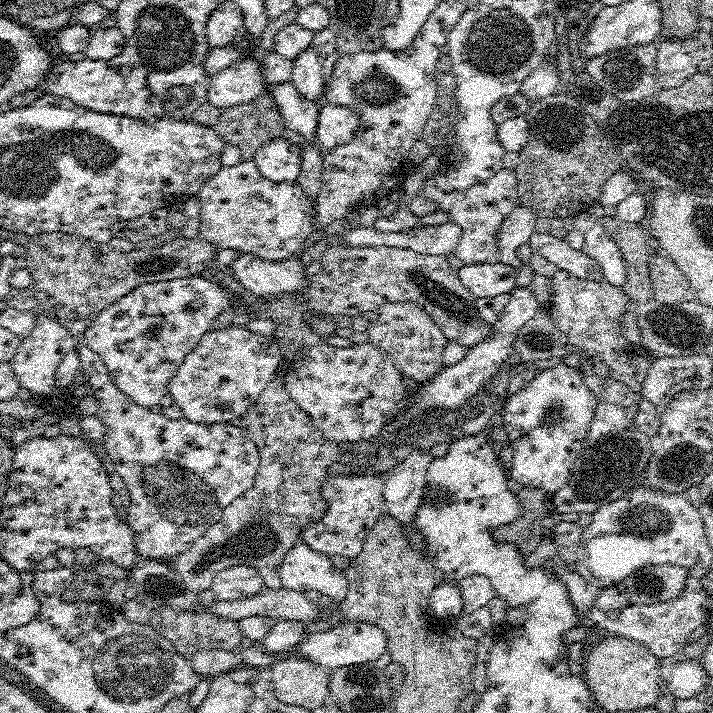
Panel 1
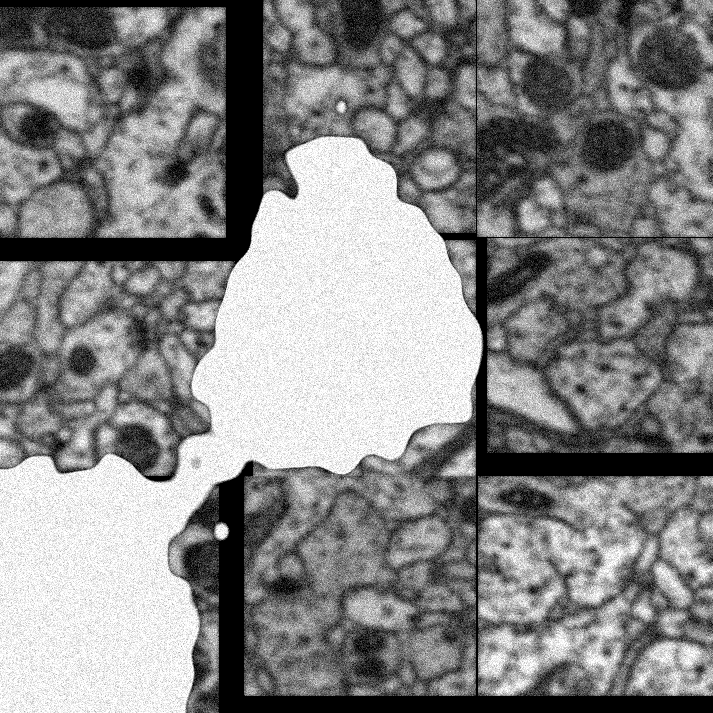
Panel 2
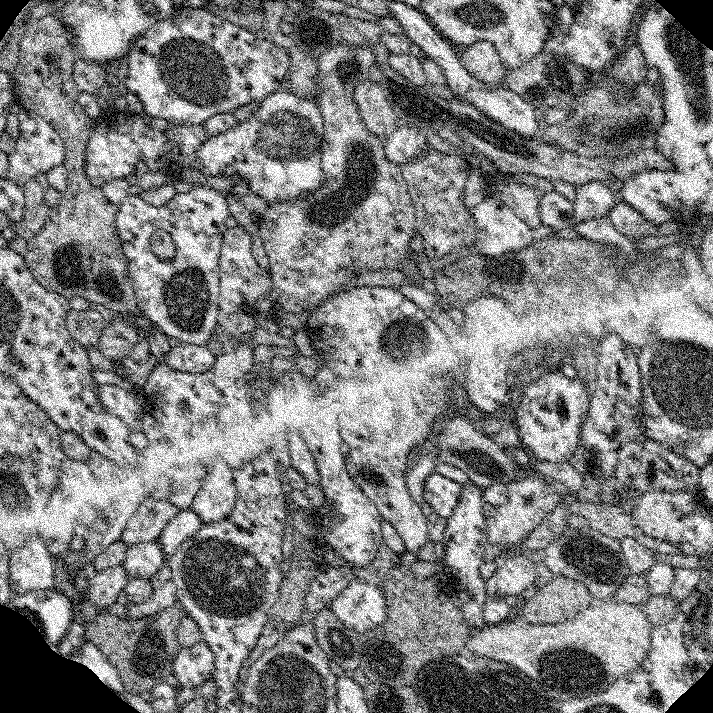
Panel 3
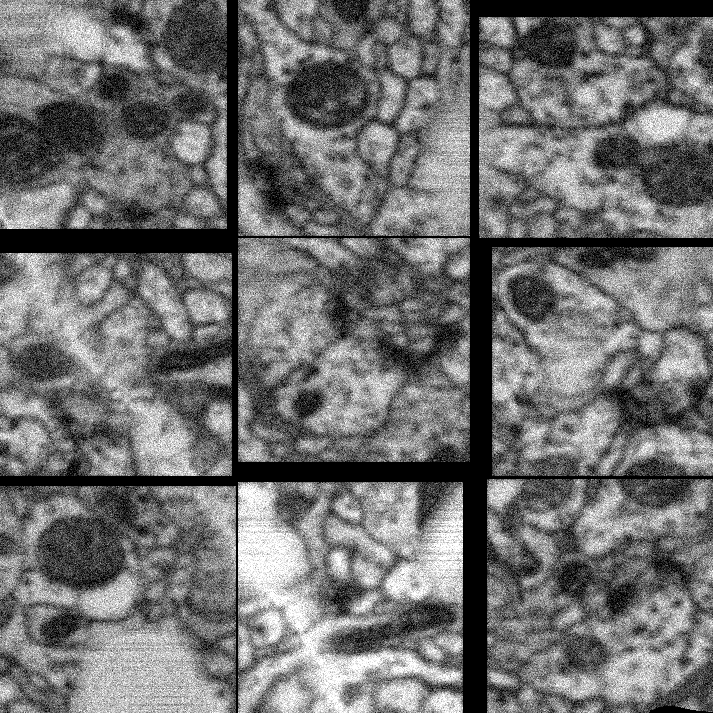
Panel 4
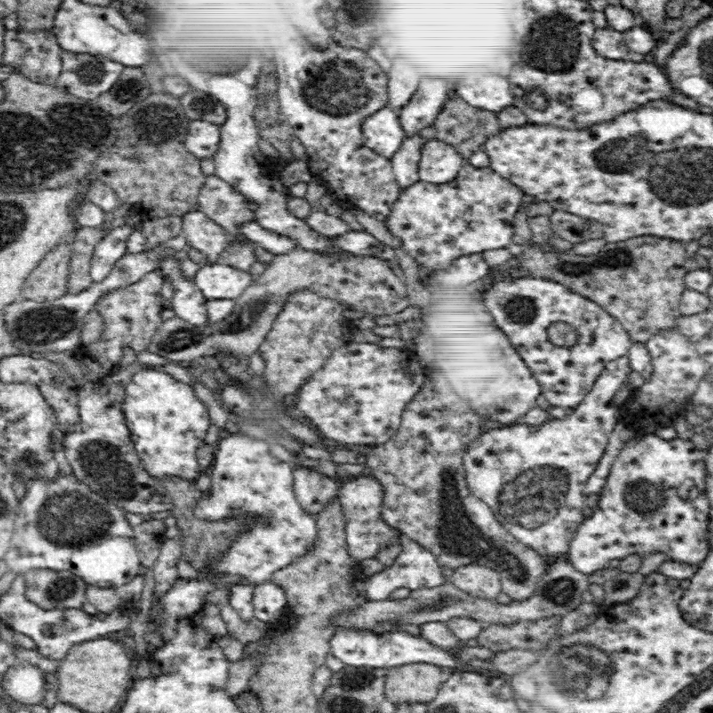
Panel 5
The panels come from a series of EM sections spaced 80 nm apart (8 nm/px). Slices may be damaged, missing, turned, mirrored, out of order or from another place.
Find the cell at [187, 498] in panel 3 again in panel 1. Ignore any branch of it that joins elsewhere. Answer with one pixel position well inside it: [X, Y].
[310, 178]

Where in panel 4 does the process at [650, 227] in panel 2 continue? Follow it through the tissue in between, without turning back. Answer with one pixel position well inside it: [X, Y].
[200, 260]

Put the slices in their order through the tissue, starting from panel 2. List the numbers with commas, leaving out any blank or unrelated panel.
2, 1, 5, 4, 3

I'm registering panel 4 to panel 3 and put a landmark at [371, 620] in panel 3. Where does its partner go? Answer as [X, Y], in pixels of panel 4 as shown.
[180, 142]

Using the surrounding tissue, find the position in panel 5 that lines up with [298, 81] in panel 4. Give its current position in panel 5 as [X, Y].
[309, 75]

